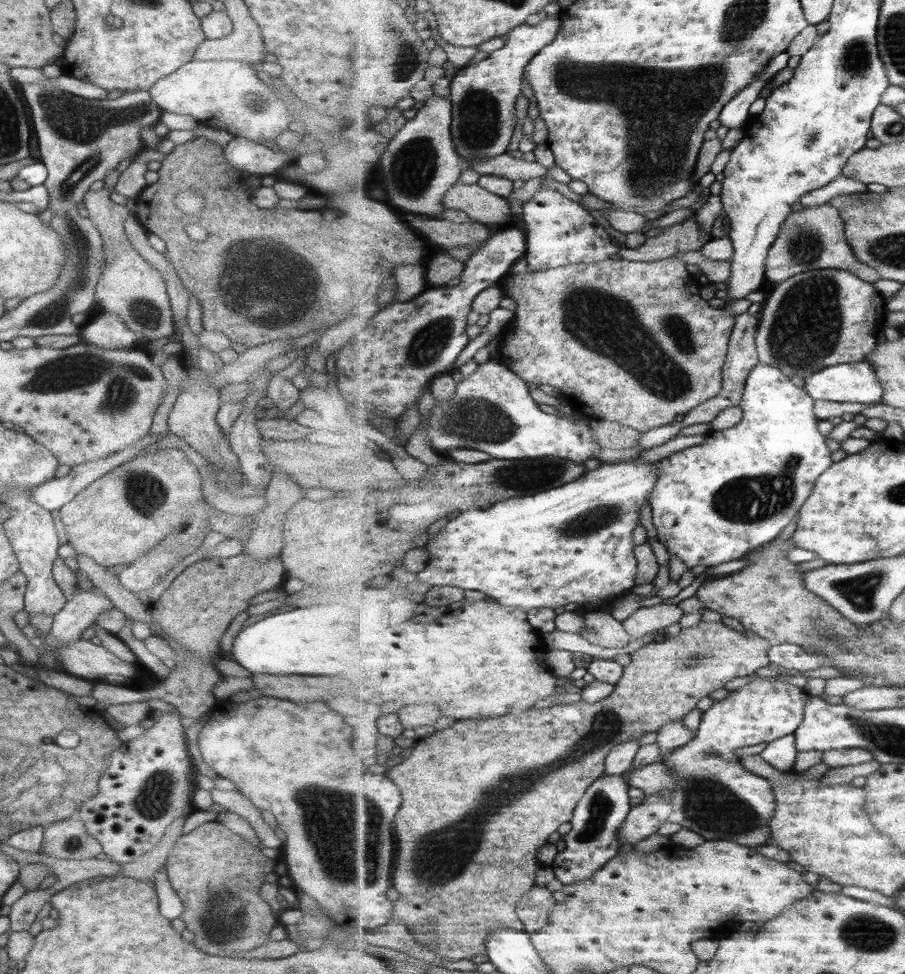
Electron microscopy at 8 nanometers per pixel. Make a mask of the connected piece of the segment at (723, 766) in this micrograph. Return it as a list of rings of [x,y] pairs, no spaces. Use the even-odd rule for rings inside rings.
[[[761,678],[732,692],[732,697],[726,701],[715,702],[705,712],[699,735],[692,739],[690,744],[682,745],[665,758],[664,763],[677,778],[675,789],[663,797],[646,796],[640,806],[633,807],[620,832],[622,842],[640,844],[650,836],[658,834],[664,824],[676,822],[676,824],[681,824],[682,828],[698,832],[704,839],[708,838],[708,841],[731,841],[755,849],[758,846],[772,844],[775,832],[772,821],[779,810],[779,798],[770,780],[744,768],[736,750],[746,748],[746,746],[756,746],[762,742],[770,743],[794,734],[803,725],[808,696],[812,695],[806,693],[806,688],[798,688],[776,679],[770,681],[770,679]]]

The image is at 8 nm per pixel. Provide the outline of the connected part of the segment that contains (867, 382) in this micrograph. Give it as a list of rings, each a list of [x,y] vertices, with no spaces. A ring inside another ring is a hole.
[[[869,360],[829,366],[805,378],[805,389],[816,400],[832,402],[859,402],[860,404],[880,404],[884,400],[885,388],[875,366]]]

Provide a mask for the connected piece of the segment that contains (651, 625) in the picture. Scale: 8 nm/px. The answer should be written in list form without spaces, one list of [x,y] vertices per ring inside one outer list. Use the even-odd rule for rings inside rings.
[[[659,604],[650,608],[638,610],[629,620],[623,624],[634,638],[642,638],[646,634],[666,629],[672,624],[680,623],[686,615],[679,604]]]

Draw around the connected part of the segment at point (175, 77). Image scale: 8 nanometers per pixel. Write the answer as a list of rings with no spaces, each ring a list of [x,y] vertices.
[[[234,60],[191,61],[176,72],[160,78],[148,91],[162,111],[186,115],[212,129],[224,130],[233,137],[256,143],[274,144],[274,139],[289,130],[288,110],[272,90],[256,76],[250,63]]]

